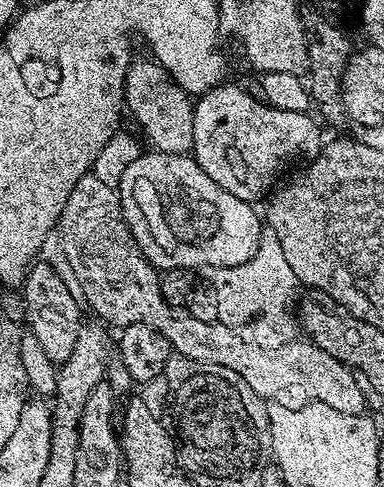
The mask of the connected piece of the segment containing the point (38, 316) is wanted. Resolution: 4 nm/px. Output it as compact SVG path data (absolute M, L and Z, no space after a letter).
M38 260L29 266L29 273L23 282L25 289L25 321L29 324L28 332L39 339L47 359L55 363L64 363L75 347L75 335L79 335L82 324L81 309L78 298L71 295L69 285L59 279L46 261Z

